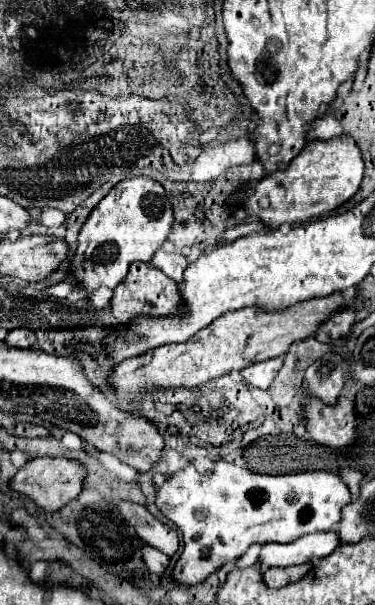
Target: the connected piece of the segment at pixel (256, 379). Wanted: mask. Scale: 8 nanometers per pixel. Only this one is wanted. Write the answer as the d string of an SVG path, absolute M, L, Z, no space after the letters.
M273 357L273 359L259 361L259 363L253 363L253 365L245 367L241 371L241 375L249 385L253 385L257 389L269 389L271 381L275 379L275 375L281 369L281 365L283 365L283 359L281 357Z

